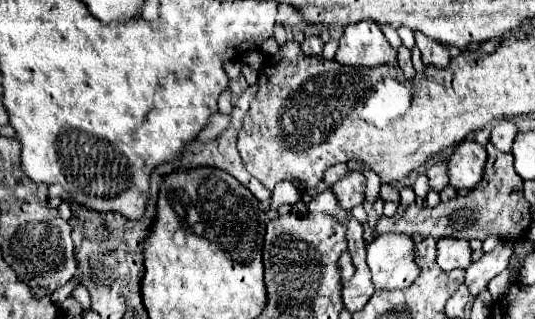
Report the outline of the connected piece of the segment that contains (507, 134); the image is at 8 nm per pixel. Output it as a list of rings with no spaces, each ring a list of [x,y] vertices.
[[[499,121],[499,123],[493,127],[491,143],[493,143],[499,151],[509,153],[511,147],[513,147],[513,141],[515,141],[515,135],[517,135],[517,133],[519,133],[519,127],[517,127],[513,121]]]

